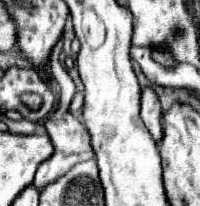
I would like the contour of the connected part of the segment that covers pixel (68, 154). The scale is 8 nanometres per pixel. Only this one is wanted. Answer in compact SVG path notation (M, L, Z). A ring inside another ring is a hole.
M62 39L60 43L54 47L52 55L50 55L50 71L52 71L52 77L56 79L56 83L60 85L60 101L58 101L58 107L50 113L50 117L46 119L46 131L50 133L50 141L54 145L54 153L38 167L36 171L36 177L34 177L34 185L36 189L44 189L44 185L56 181L58 177L62 177L68 169L72 169L76 163L82 163L82 161L88 161L94 157L94 151L92 151L92 145L90 145L90 135L86 131L86 127L82 125L82 121L78 121L72 113L70 113L70 101L74 97L74 83L72 79L68 77L66 69L58 63L58 55L62 51Z

